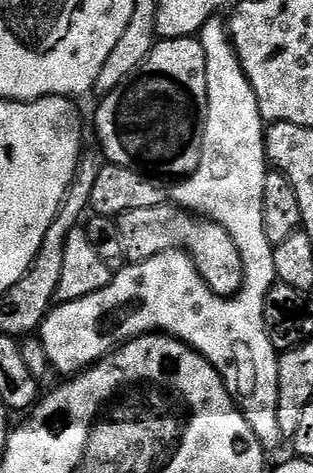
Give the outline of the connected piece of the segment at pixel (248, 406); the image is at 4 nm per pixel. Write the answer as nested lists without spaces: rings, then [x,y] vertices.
[[[222,18],[210,20],[202,27],[200,39],[204,46],[204,58],[206,59],[206,77],[208,78],[208,110],[206,111],[206,125],[204,126],[204,146],[202,147],[202,157],[200,158],[200,166],[189,176],[185,177],[175,188],[172,188],[172,200],[179,208],[185,208],[187,212],[193,212],[207,220],[215,220],[220,226],[224,226],[224,230],[228,230],[228,234],[236,242],[236,250],[242,259],[242,287],[232,296],[221,296],[216,294],[206,285],[206,277],[200,271],[195,261],[187,254],[187,252],[178,250],[175,252],[165,252],[164,254],[156,254],[156,258],[148,258],[139,264],[127,263],[125,268],[119,268],[113,273],[114,281],[103,283],[101,288],[94,292],[87,292],[79,295],[77,298],[67,299],[66,304],[59,303],[57,306],[51,307],[50,312],[46,315],[40,329],[40,337],[42,336],[42,348],[46,351],[46,356],[50,359],[50,364],[58,372],[70,372],[66,374],[77,374],[85,372],[91,364],[98,363],[103,360],[107,354],[116,348],[135,340],[138,336],[146,336],[149,332],[160,332],[183,340],[190,348],[195,348],[222,376],[222,380],[226,383],[226,389],[230,391],[230,395],[238,401],[239,408],[248,418],[250,425],[256,430],[256,436],[260,438],[263,448],[273,450],[277,444],[283,443],[280,434],[280,421],[276,419],[276,410],[278,409],[278,358],[279,353],[274,351],[272,342],[268,338],[268,330],[264,326],[264,302],[268,298],[268,290],[278,280],[276,274],[276,262],[274,261],[274,245],[268,242],[268,234],[264,234],[264,184],[266,182],[266,173],[268,171],[268,161],[266,158],[266,128],[260,114],[260,106],[256,94],[250,85],[250,79],[246,77],[246,72],[242,69],[242,63],[238,57],[238,52],[234,48],[233,42],[230,41],[230,30],[227,21]]]

